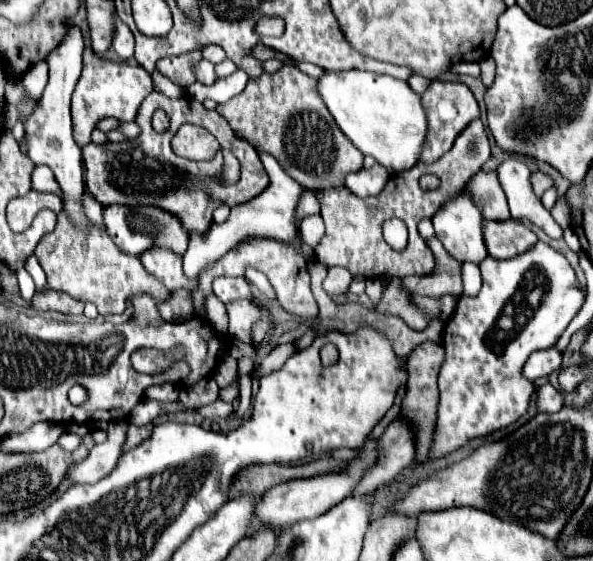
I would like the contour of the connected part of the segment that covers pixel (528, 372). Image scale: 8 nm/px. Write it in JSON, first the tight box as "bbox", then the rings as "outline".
{"bbox":[523,347,561,381],"outline":[[[551,347],[547,351],[535,351],[535,355],[531,355],[523,365],[523,375],[535,381],[537,377],[545,377],[557,371],[559,367],[561,367],[561,353]]]}

